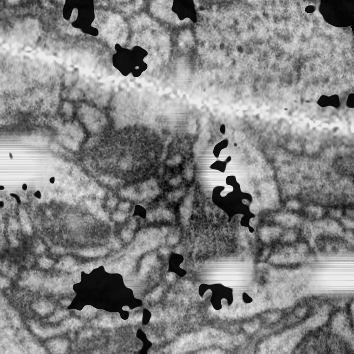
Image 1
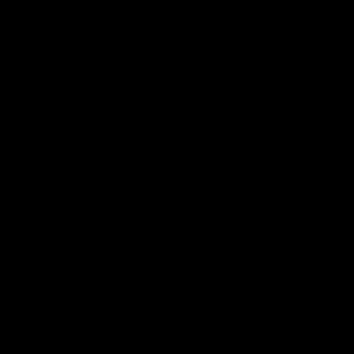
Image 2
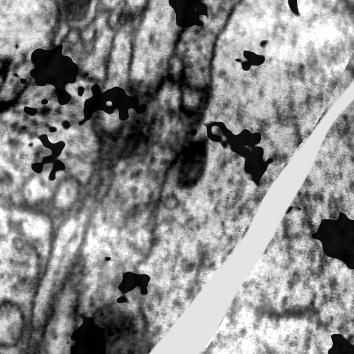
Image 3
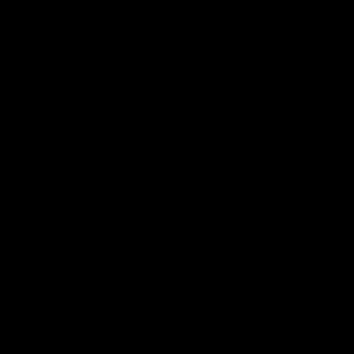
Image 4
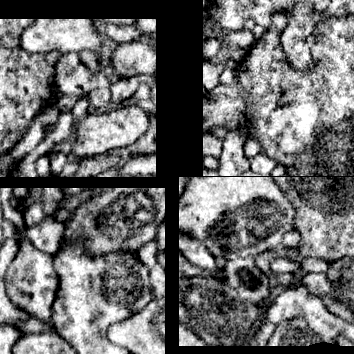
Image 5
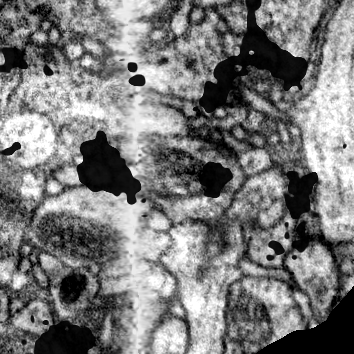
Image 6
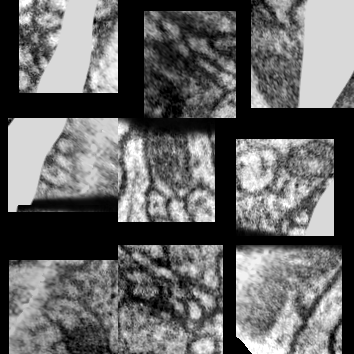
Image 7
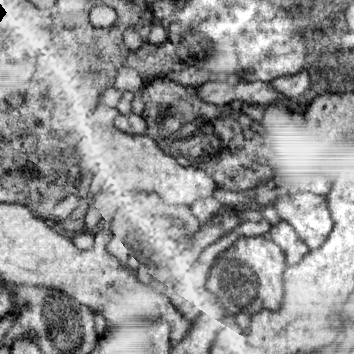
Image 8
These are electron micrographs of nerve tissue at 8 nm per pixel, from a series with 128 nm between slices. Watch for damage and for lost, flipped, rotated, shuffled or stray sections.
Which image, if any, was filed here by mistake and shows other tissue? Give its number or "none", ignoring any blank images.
3

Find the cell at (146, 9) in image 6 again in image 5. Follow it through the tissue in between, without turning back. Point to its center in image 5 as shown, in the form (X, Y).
(136, 58)

